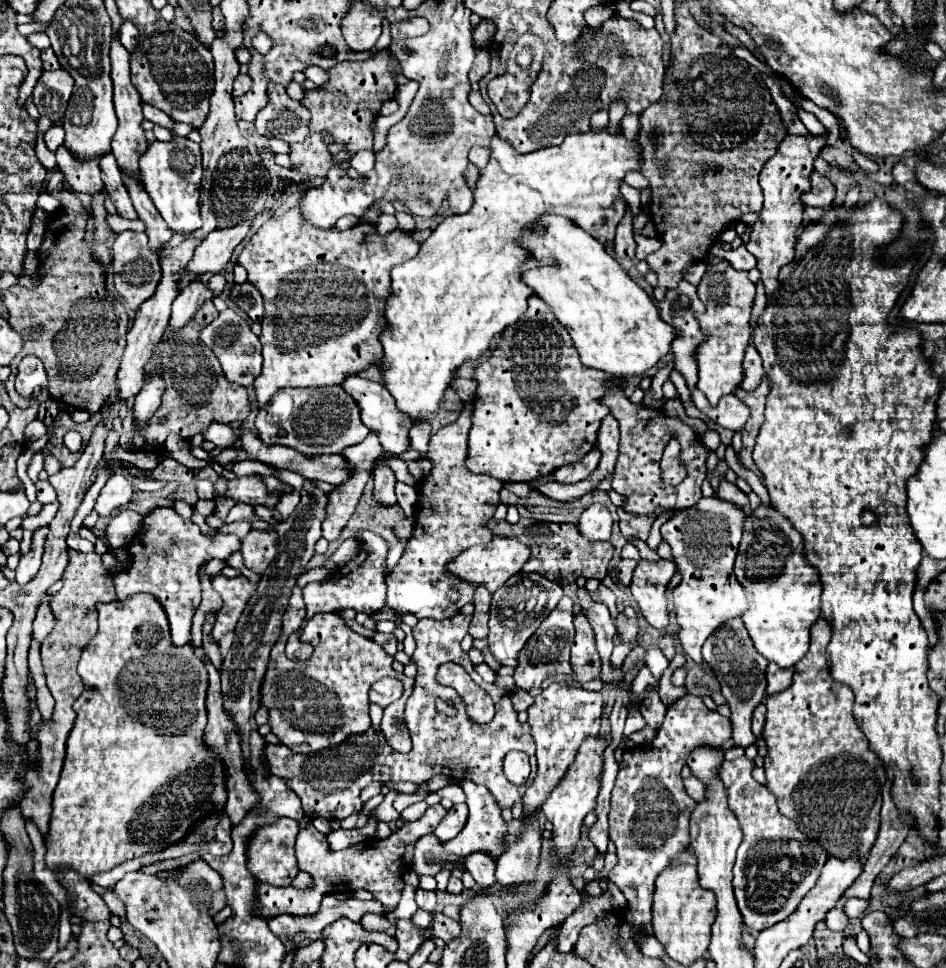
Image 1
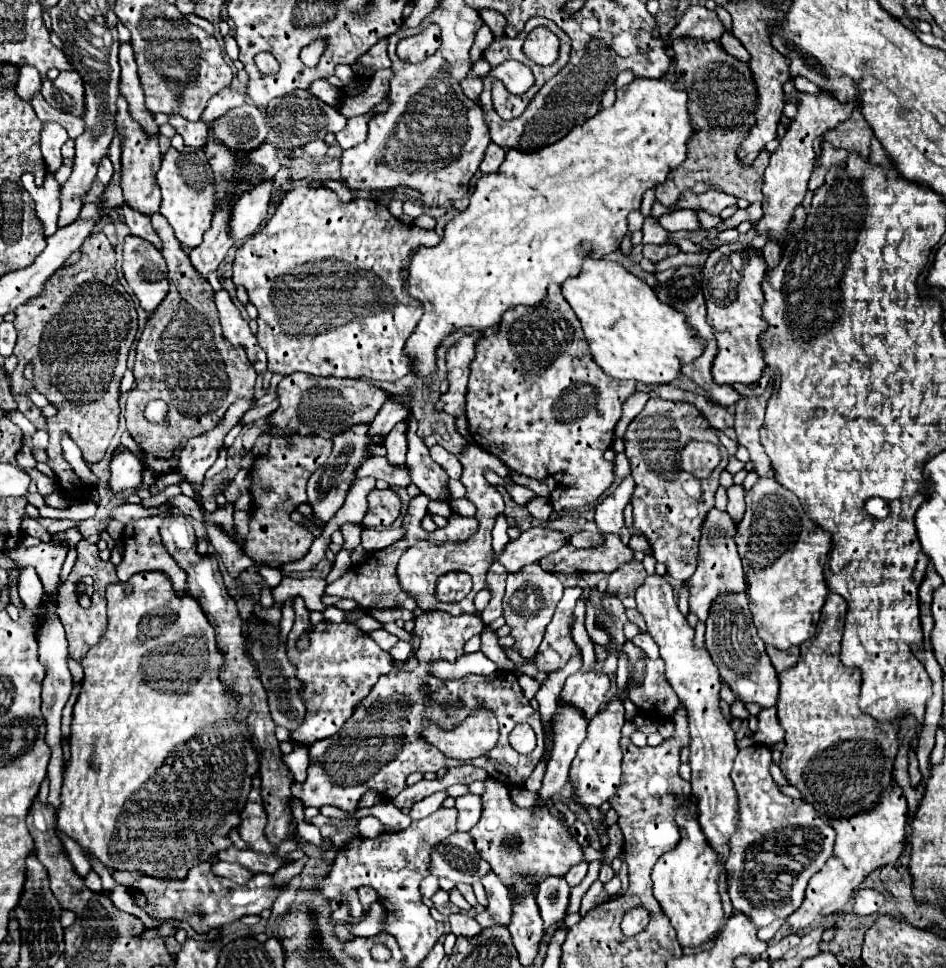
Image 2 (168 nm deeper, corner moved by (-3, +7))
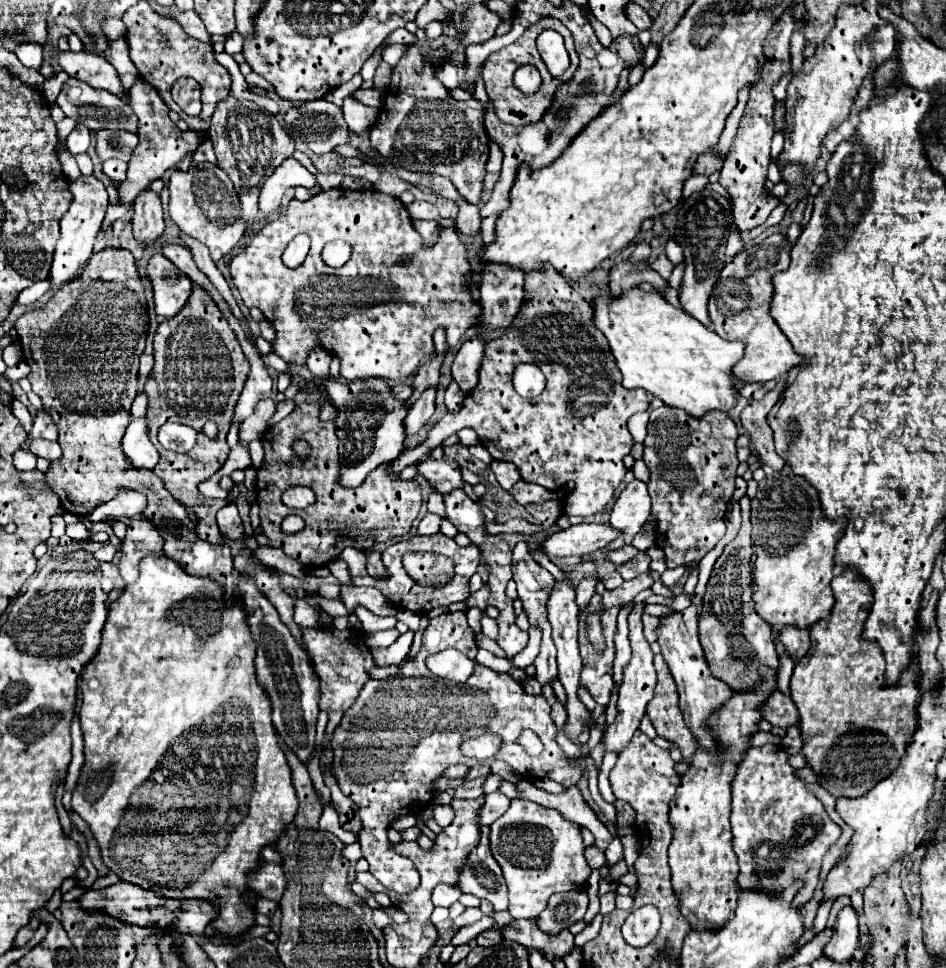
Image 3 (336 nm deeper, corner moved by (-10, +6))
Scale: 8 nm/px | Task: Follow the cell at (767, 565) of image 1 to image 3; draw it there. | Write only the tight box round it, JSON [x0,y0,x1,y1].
[752,467,844,631]

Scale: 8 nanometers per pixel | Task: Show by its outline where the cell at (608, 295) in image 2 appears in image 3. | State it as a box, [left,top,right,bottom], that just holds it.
[592,287,744,417]

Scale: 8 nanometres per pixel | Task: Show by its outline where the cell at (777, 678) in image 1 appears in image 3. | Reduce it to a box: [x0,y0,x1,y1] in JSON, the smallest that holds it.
[778,627,810,661]

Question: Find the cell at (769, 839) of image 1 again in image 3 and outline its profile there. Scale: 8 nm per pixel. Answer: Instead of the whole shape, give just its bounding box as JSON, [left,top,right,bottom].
[730,745,842,907]

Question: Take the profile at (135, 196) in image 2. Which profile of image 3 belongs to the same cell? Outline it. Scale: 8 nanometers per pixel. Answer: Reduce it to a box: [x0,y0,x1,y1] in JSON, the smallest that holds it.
[132,189,164,245]

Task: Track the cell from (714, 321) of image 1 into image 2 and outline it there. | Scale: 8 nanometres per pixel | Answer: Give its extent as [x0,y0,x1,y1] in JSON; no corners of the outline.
[703,243,767,384]

